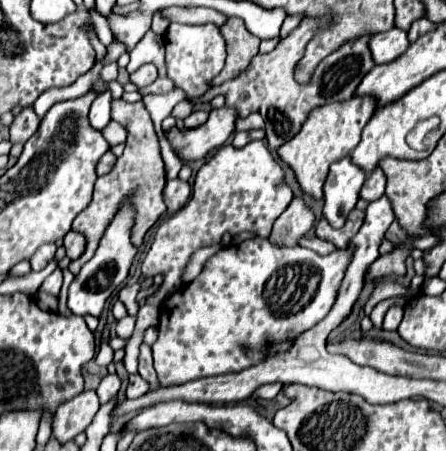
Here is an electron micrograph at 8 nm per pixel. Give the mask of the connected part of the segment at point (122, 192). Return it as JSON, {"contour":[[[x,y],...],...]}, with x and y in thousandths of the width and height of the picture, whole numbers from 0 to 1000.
{"contour":[[[251,222],[249,259],[258,271],[267,271],[271,279],[285,284],[289,306],[280,319],[280,337],[276,346],[262,355],[258,373],[226,390],[213,404],[213,421],[209,421],[209,448],[173,475],[168,492],[164,492],[164,510],[182,514],[195,528],[195,550],[186,559],[182,572],[164,576],[155,585],[155,599],[164,608],[177,608],[182,590],[191,581],[200,581],[222,545],[222,532],[240,506],[240,497],[253,488],[253,479],[267,470],[267,461],[276,457],[276,448],[294,448],[303,457],[303,492],[298,492],[298,510],[294,510],[294,537],[303,550],[316,545],[325,514],[352,492],[352,483],[370,470],[370,448],[365,448],[365,417],[370,417],[370,377],[365,377],[365,350],[357,337],[357,319],[352,319],[352,302],[348,302],[348,284],[343,271],[334,262],[334,248],[325,239],[321,226],[303,226],[291,231],[280,222]]]}

